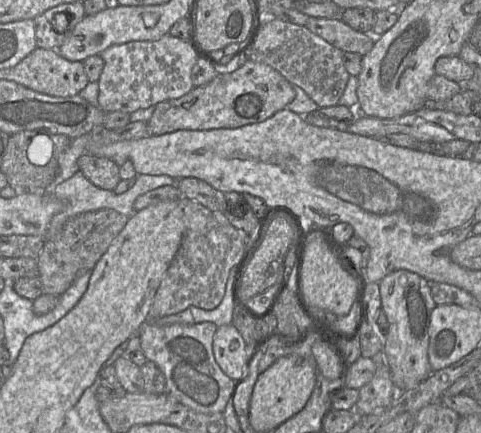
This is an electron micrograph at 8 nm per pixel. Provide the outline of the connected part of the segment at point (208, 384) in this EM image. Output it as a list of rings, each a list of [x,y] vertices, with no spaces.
[[[148,320],[137,331],[141,351],[165,376],[164,393],[199,413],[223,413],[238,386],[238,382],[230,379],[214,358],[212,344],[216,330],[217,326],[212,322],[160,326]]]

